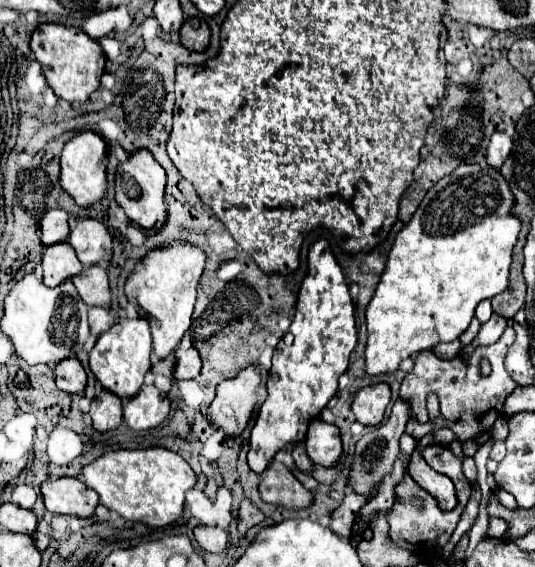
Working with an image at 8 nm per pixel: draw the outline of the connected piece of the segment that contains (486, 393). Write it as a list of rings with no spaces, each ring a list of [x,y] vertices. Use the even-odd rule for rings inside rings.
[[[508,326],[496,344],[482,348],[482,352],[474,352],[466,366],[460,356],[456,356],[454,360],[440,360],[432,352],[420,352],[414,360],[414,370],[402,380],[400,398],[404,398],[412,406],[416,420],[420,420],[424,424],[424,422],[428,422],[426,396],[428,396],[428,392],[436,392],[440,398],[440,412],[446,418],[446,426],[454,430],[454,434],[460,442],[488,432],[492,428],[492,424],[496,422],[496,418],[502,416],[502,406],[504,406],[506,398],[518,386],[504,368],[504,358],[506,358],[508,346],[514,342],[514,338],[516,338],[516,332],[512,326]],[[482,358],[488,358],[488,362],[492,366],[492,372],[488,376],[484,376],[480,372]]]

